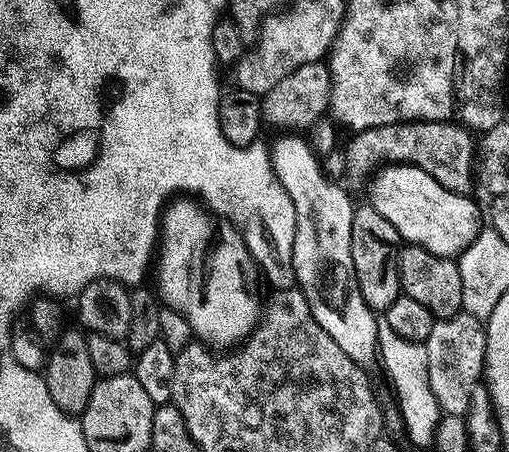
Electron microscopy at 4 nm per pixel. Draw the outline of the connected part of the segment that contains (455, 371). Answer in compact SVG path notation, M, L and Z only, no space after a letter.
M465 311L450 316L447 320L436 320L433 331L425 341L427 357L429 358L429 386L433 390L433 398L437 398L440 413L448 416L466 417L469 410L469 400L473 398L473 390L484 379L485 348L487 330L484 321Z

